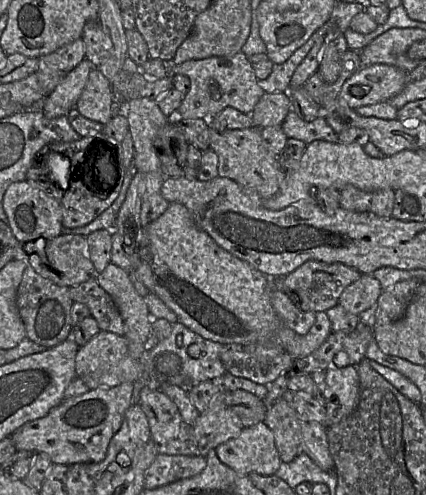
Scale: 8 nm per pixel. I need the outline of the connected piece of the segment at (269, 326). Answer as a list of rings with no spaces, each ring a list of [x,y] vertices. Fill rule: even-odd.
[[[173,202],[170,203],[167,210],[156,220],[149,223],[147,226],[142,226],[140,222],[140,229],[136,226],[123,226],[122,234],[116,229],[112,228],[112,250],[111,250],[111,262],[118,267],[122,268],[128,272],[130,279],[131,276],[135,276],[140,282],[142,282],[151,293],[156,294],[165,305],[172,310],[178,318],[178,322],[185,325],[191,331],[197,333],[207,340],[211,340],[221,344],[237,344],[237,345],[249,345],[257,342],[260,338],[263,338],[269,333],[277,332],[279,344],[284,348],[284,351],[291,355],[294,359],[305,357],[319,348],[327,337],[331,334],[331,322],[326,312],[320,311],[316,312],[315,324],[310,328],[310,330],[304,334],[300,335],[294,332],[292,329],[286,327],[280,318],[277,316],[271,304],[271,294],[274,287],[270,285],[270,281],[266,275],[261,273],[259,270],[253,268],[247,262],[235,257],[230,252],[226,251],[220,247],[212,237],[210,237],[205,231],[200,229],[189,210],[181,203]]]

